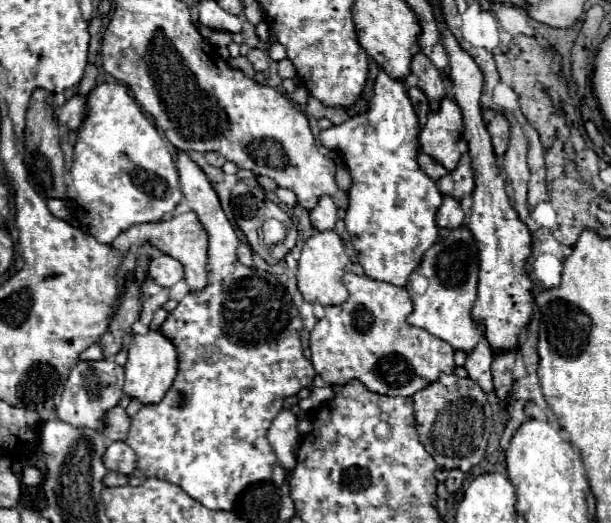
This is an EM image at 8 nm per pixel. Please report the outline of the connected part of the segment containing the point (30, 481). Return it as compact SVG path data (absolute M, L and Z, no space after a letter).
M24 467L24 471L22 471L22 483L26 487L38 487L40 481L42 481L42 475L40 475L40 471L36 467Z

